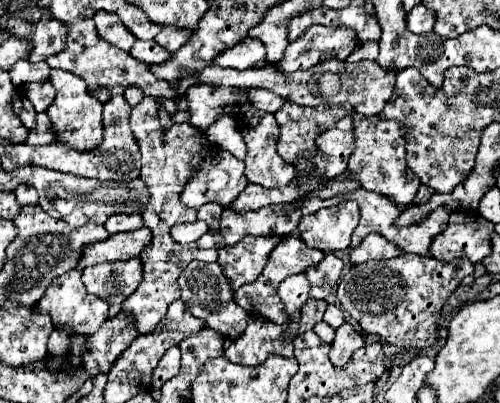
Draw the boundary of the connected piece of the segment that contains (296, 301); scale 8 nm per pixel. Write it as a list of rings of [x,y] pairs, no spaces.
[[[302,274],[288,276],[278,286],[278,296],[284,304],[284,312],[288,314],[288,330],[284,332],[284,342],[292,342],[292,338],[298,334],[300,324],[300,308],[308,300],[310,282]]]

